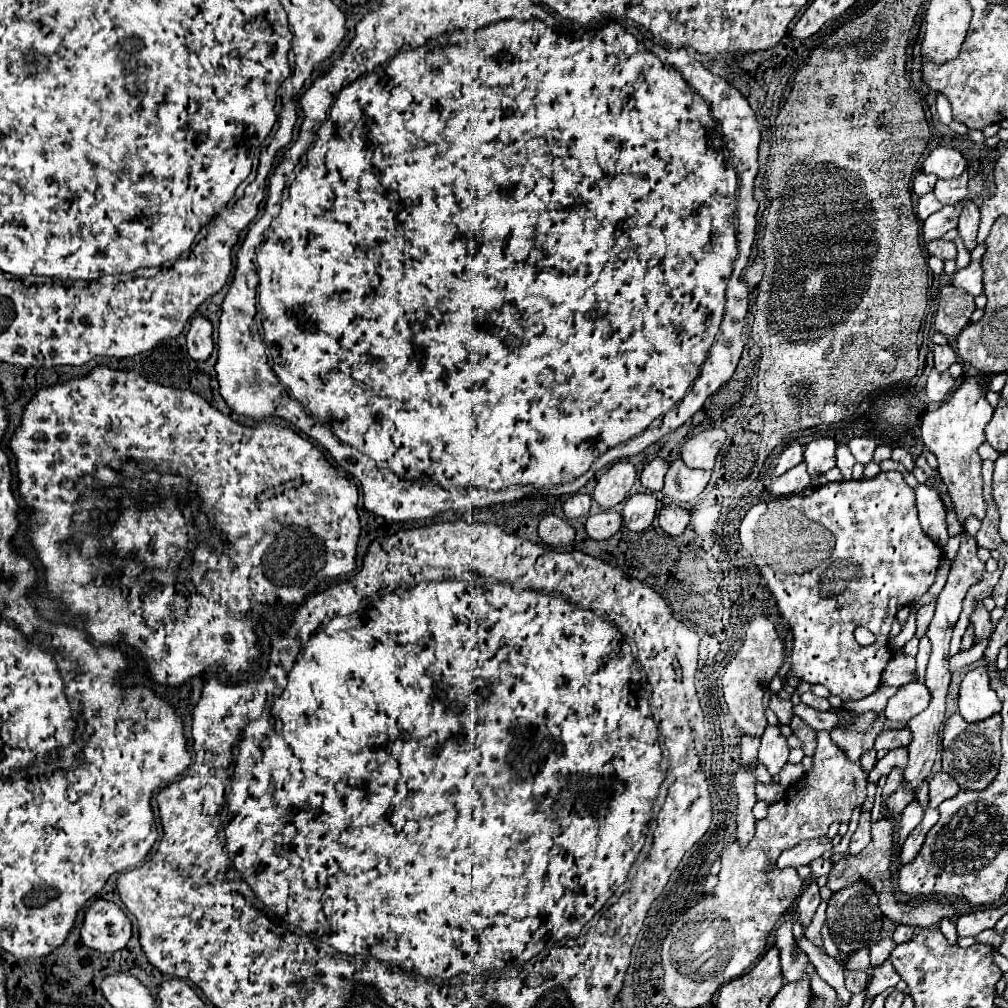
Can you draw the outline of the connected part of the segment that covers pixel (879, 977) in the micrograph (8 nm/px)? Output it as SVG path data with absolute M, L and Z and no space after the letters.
M887 960L881 968L875 968L873 970L873 976L871 976L871 980L869 980L867 988L865 988L865 1000L875 998L877 994L883 994L885 990L893 988L899 980L901 980L901 976L893 970L891 962Z

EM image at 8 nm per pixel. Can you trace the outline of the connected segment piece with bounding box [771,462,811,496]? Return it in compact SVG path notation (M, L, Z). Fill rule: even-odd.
M797 464L793 470L785 472L783 476L779 476L773 484L771 484L771 492L775 496L787 496L787 494L797 494L801 492L803 488L807 488L811 482L807 470L805 470L805 464Z

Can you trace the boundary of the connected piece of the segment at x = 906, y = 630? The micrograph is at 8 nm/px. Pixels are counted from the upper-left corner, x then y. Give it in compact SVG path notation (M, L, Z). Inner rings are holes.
M911 607L907 621L902 626L900 633L893 639L891 643L893 647L903 647L909 640L911 640L915 636L916 613L917 609L915 607Z

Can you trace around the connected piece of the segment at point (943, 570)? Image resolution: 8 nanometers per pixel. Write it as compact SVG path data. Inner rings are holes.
M945 557L942 558L940 566L936 572L935 582L928 590L929 594L939 595L939 593L941 592L946 583L951 563L952 561L950 561L949 559Z

